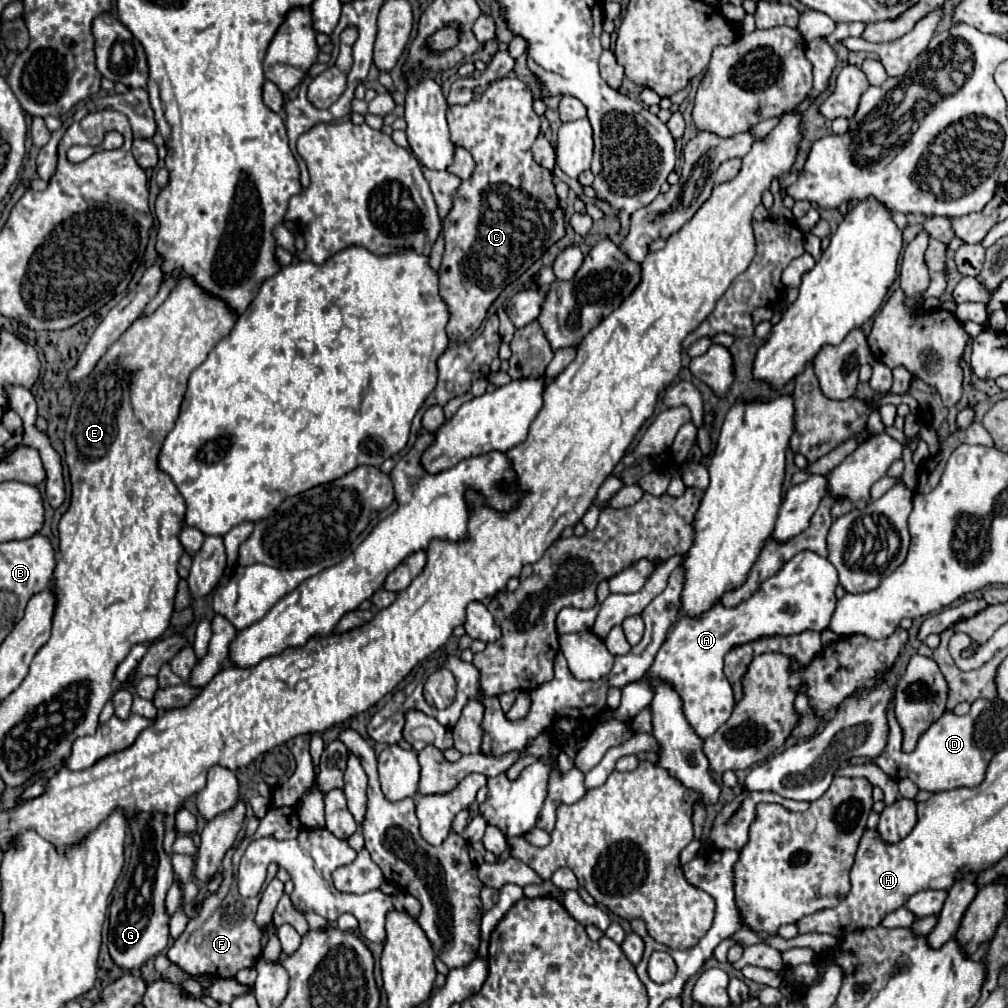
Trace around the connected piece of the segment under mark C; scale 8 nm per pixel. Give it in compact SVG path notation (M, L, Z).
M501 78L497 82L491 82L481 98L471 100L465 106L449 106L447 122L451 128L451 142L455 146L467 148L477 162L473 176L465 180L457 190L453 208L445 220L445 256L439 268L441 296L451 312L447 334L451 344L463 344L483 324L487 310L505 290L509 274L515 274L515 278L519 278L567 232L565 212L559 206L553 172L539 166L531 154L531 146L539 134L541 120L533 110L533 92L519 78Z

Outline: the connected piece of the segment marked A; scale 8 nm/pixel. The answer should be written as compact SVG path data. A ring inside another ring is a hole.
M805 550L793 556L775 576L767 578L751 598L743 600L735 608L727 608L721 602L699 614L697 618L689 618L683 614L669 630L665 644L657 652L649 672L639 682L627 684L623 688L621 706L617 710L605 710L597 722L619 718L629 722L639 710L647 708L653 698L653 690L649 688L649 678L663 678L669 682L679 696L683 698L683 710L689 724L701 738L711 736L723 722L729 720L733 712L733 690L729 680L723 674L723 658L737 644L747 644L765 636L791 636L801 634L805 630L825 630L831 622L831 614L835 610L835 588L839 584L839 576L835 566L821 558L819 554Z

